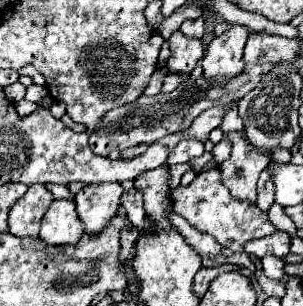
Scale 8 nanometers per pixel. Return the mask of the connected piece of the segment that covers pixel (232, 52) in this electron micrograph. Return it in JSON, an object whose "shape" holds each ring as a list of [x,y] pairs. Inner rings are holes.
{"shape":[[[231,26],[225,34],[213,38],[201,60],[203,78],[211,80],[213,84],[225,86],[231,78],[239,76],[245,68],[243,48],[247,36],[249,36],[249,28]]]}

